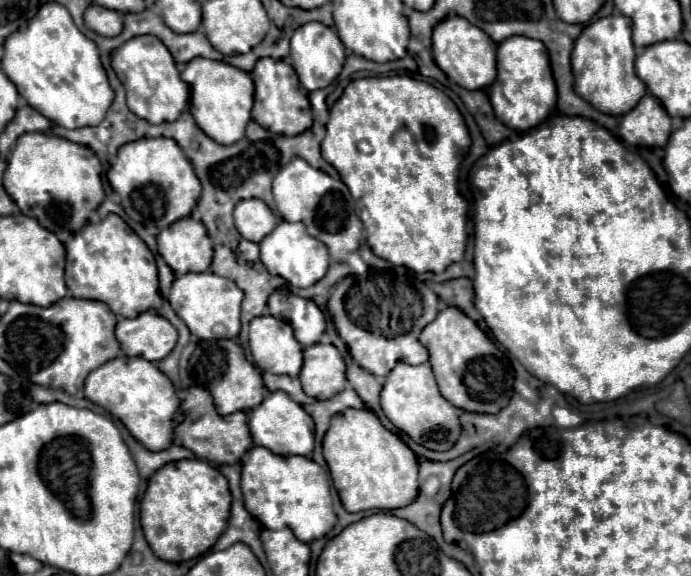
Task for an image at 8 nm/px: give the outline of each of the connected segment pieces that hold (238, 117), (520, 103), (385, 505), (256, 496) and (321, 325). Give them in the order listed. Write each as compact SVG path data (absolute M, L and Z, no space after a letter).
M193 58L187 62L181 78L191 86L191 114L199 128L219 144L233 144L245 136L245 126L251 120L253 80L247 72L217 60Z
M513 36L499 44L497 48L497 80L489 90L489 100L495 110L495 116L513 130L527 132L535 126L539 126L549 112L555 108L557 92L555 92L555 80L549 66L549 54L543 42L525 38L525 36Z
M349 408L331 418L331 426L323 438L323 456L333 486L349 512L403 508L419 494L417 456L367 408Z
M253 446L243 462L241 490L251 516L269 530L289 526L301 542L323 538L337 522L329 474L307 456L279 456L263 446Z
M279 288L269 296L267 310L275 318L283 318L293 328L293 336L301 346L313 346L325 332L325 316L313 300L291 294L287 288Z

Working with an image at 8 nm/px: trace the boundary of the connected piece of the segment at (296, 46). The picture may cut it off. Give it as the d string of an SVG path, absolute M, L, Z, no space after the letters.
M307 22L299 26L293 36L291 36L291 54L289 54L289 64L297 70L299 82L305 90L319 90L327 88L341 72L343 62L345 62L345 46L339 40L337 32L321 22Z

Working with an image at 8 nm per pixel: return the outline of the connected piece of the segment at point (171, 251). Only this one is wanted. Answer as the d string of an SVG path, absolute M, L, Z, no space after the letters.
M183 218L167 226L157 236L159 254L179 276L187 272L207 272L213 260L213 244L199 220Z

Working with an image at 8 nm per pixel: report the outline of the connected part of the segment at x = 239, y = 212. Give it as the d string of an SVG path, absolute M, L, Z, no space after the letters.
M251 198L235 206L235 226L245 240L261 242L277 226L277 218L265 202Z

